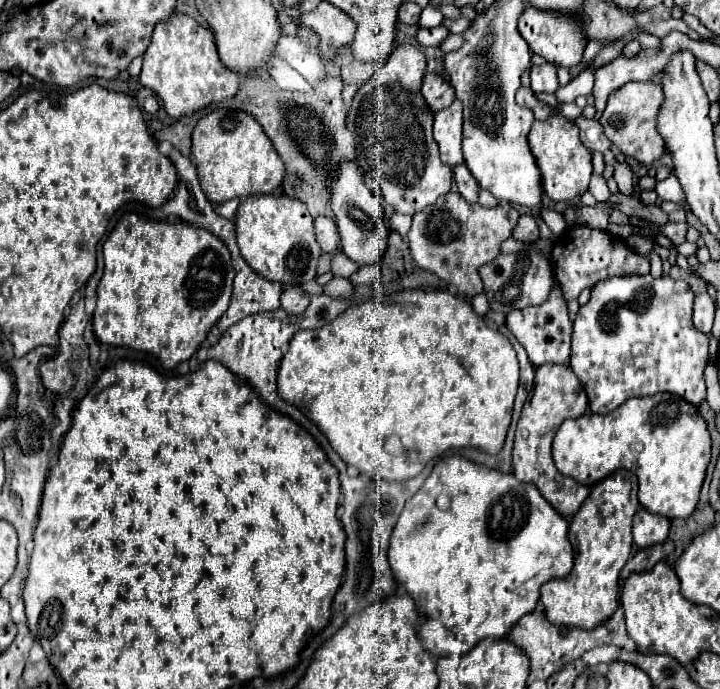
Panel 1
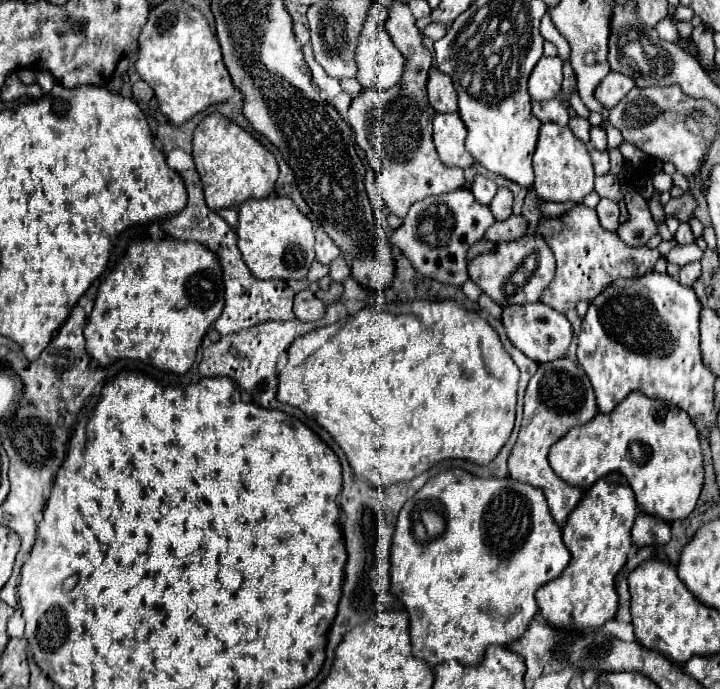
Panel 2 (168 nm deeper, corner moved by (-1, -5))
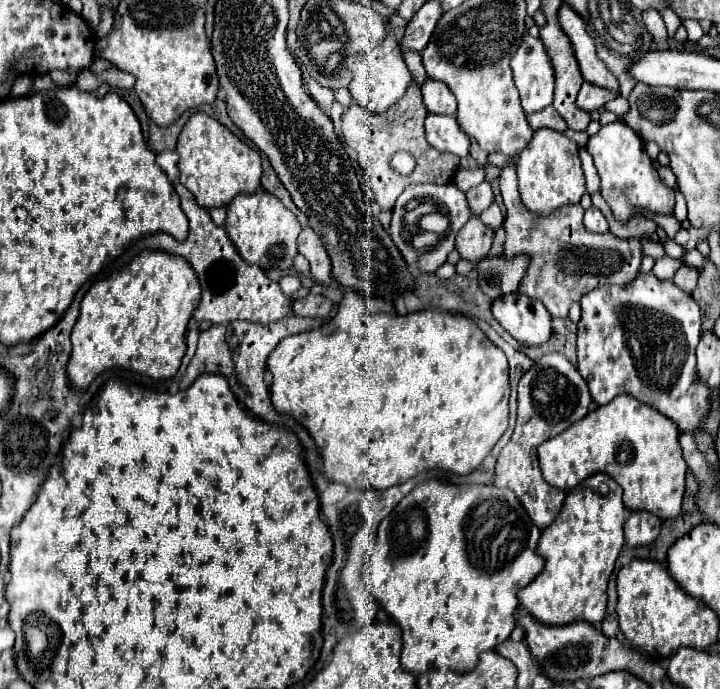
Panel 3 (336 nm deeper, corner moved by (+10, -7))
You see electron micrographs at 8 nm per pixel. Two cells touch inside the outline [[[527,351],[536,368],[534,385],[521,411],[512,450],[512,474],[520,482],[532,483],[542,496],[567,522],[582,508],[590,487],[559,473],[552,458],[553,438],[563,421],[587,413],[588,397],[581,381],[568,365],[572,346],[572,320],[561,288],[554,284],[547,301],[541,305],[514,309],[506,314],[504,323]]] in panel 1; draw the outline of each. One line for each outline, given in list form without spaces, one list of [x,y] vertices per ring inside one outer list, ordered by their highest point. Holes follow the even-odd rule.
[[[554,284],[547,301],[541,305],[514,309],[507,313],[504,325],[525,348],[529,361],[535,368],[547,363],[568,364],[572,346],[572,320],[558,284]]]
[[[547,363],[536,367],[534,385],[521,411],[512,450],[512,474],[520,482],[532,483],[567,522],[582,508],[590,487],[559,473],[552,458],[553,438],[563,421],[587,413],[588,397],[581,381],[568,364]]]

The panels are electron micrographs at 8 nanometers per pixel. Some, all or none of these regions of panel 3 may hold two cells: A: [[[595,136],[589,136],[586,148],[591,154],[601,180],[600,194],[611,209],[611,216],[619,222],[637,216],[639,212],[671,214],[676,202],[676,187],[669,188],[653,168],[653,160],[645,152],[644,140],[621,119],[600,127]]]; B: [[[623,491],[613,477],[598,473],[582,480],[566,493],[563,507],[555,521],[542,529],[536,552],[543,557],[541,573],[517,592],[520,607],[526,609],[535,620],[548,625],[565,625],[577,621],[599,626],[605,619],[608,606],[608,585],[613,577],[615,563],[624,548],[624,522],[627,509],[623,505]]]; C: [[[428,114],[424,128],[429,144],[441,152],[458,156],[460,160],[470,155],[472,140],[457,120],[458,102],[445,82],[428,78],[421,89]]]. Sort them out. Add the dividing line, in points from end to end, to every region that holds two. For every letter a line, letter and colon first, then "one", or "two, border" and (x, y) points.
A: one
B: one
C: two, border (428, 113), (442, 114), (455, 115)

